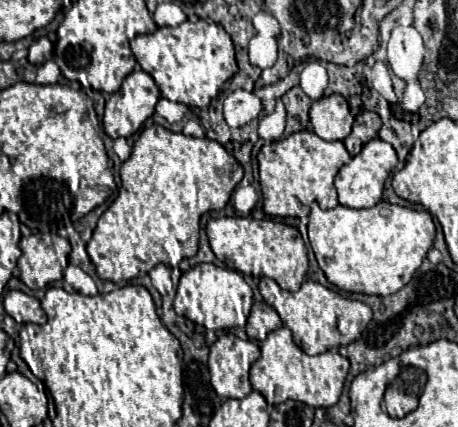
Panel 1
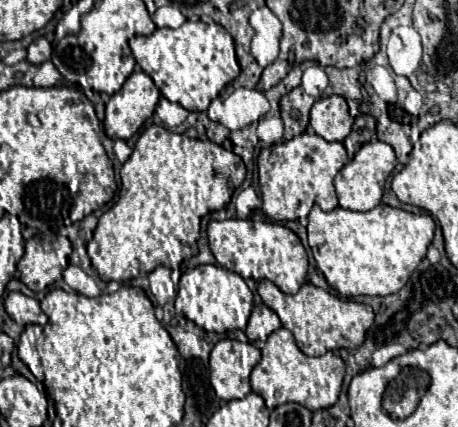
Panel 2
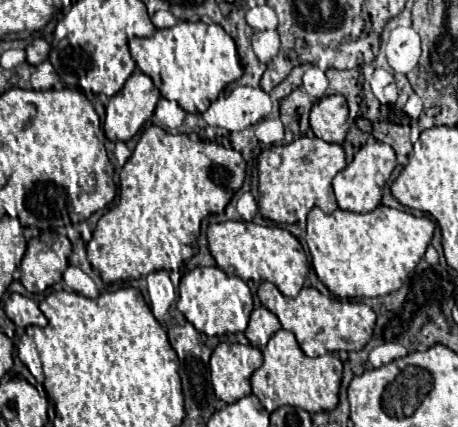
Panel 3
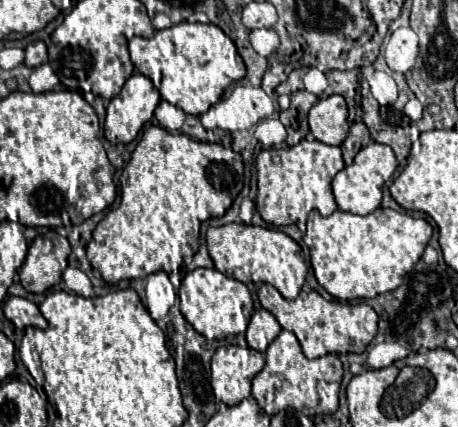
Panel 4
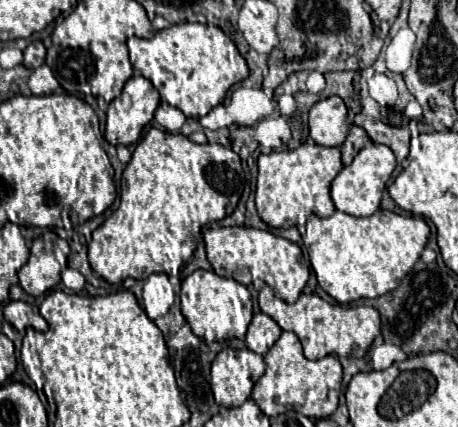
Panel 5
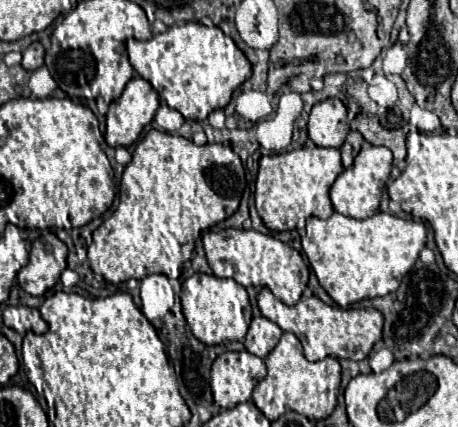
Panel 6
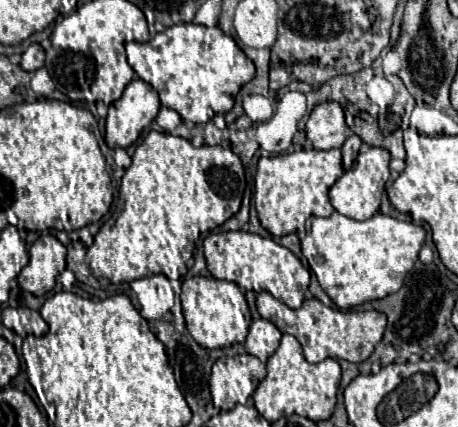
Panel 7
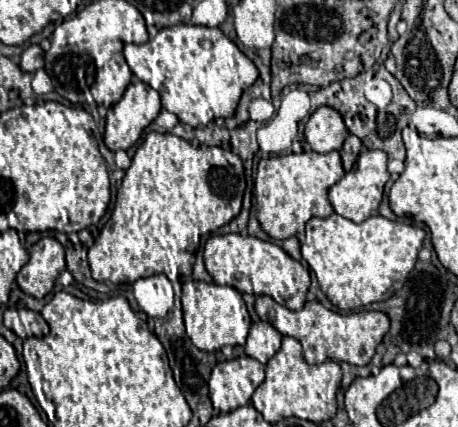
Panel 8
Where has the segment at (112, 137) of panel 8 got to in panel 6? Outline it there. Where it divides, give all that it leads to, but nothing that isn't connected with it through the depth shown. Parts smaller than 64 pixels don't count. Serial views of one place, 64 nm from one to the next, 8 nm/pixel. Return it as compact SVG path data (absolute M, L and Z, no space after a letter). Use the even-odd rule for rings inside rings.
M140 76L132 78L126 84L122 96L108 108L106 142L112 148L134 144L144 126L152 122L158 104L158 92L148 84L148 80Z

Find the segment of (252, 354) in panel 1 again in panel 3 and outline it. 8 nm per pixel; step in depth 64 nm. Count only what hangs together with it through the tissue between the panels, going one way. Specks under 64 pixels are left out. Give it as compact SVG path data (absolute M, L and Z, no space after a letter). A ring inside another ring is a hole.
M218 344L210 358L210 382L216 396L236 402L250 394L250 376L262 364L262 352L250 344Z

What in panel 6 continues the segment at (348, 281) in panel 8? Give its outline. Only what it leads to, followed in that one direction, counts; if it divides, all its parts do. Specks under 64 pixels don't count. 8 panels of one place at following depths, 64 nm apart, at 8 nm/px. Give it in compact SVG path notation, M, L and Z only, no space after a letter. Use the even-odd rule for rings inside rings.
M334 212L326 220L314 216L306 220L302 248L320 286L338 306L346 308L364 298L378 298L394 292L418 260L418 254L426 244L426 232L422 222L404 220L386 212L376 212L364 220Z

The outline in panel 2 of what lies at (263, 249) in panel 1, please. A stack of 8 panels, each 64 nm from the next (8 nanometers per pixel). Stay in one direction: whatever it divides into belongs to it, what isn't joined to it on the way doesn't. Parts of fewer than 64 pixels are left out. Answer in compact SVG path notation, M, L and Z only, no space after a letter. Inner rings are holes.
M242 218L212 220L208 224L210 250L216 256L218 264L226 270L240 274L242 278L254 280L272 280L282 292L296 294L306 282L308 256L300 238L286 226L276 222L256 222Z

